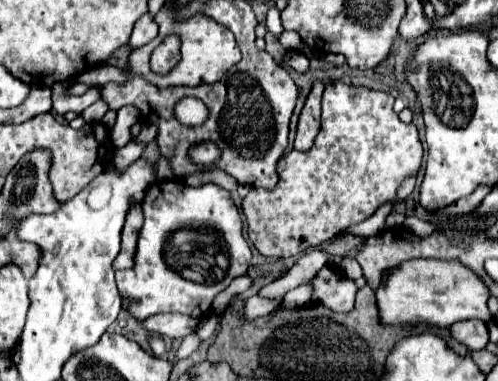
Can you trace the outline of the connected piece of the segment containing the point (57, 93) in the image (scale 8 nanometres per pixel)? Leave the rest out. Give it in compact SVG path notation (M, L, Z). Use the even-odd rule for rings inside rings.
M62 83L52 87L52 111L58 115L66 115L68 111L82 113L86 107L90 107L98 99L100 99L100 93L96 89L90 89L84 95L70 95L68 87Z

